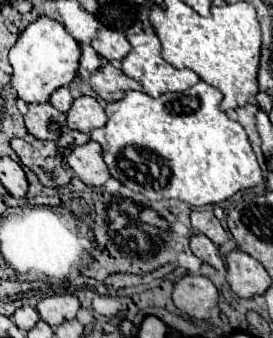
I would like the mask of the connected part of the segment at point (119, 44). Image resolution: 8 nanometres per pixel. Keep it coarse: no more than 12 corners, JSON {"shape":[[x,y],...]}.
{"shape":[[100,28],[92,46],[110,62],[132,50],[118,30]]}

